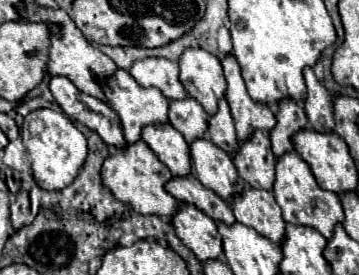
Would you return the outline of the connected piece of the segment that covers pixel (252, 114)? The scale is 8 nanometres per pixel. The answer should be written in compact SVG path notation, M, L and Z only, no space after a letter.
M232 56L224 58L222 66L224 66L226 82L228 82L226 100L230 104L230 112L232 112L234 124L236 124L236 132L238 132L238 140L248 142L250 136L254 134L254 130L264 130L268 134L276 126L276 116L272 114L272 110L264 104L254 102L248 96L248 90L244 86L244 78L242 78L242 72L240 72L236 58L232 58Z

